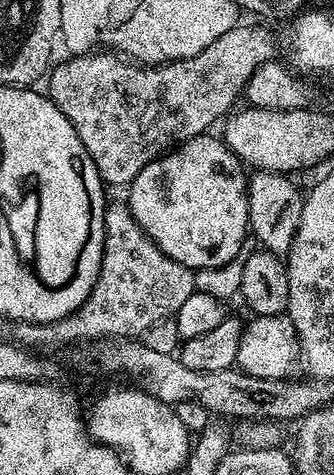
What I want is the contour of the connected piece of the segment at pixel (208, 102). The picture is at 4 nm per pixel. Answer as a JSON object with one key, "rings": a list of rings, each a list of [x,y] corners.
{"rings":[[[244,24],[222,32],[198,56],[181,62],[137,64],[116,52],[96,53],[100,52],[78,54],[69,57],[69,62],[57,61],[47,75],[46,93],[74,124],[74,132],[90,152],[100,179],[109,187],[120,188],[127,187],[146,164],[177,144],[211,131],[211,126],[233,109],[236,94],[238,98],[256,69],[277,57],[271,32]]]}

